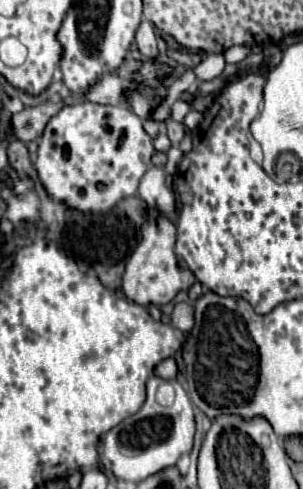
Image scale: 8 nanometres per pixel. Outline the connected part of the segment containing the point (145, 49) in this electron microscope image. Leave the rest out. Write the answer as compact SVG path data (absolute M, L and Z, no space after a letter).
M141 21L135 39L137 39L139 51L145 57L155 57L157 55L157 37L155 37L155 31L153 31L153 27L151 27L149 21Z

